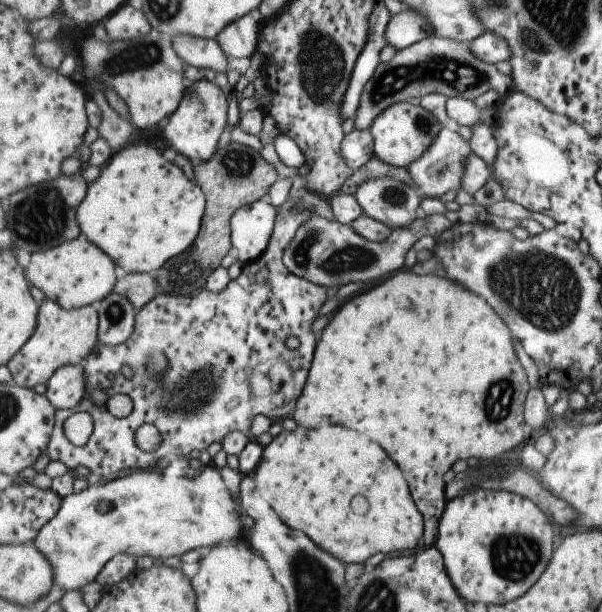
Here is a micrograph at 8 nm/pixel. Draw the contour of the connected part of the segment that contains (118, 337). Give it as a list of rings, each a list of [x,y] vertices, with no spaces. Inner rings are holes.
[[[119,292],[110,293],[98,303],[99,342],[116,346],[136,332],[137,316],[134,303]]]

